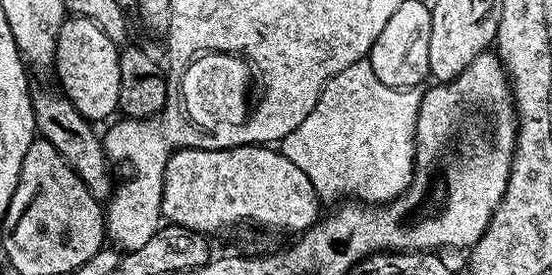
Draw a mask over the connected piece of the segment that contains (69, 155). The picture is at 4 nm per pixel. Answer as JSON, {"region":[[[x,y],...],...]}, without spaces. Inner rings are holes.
{"region":[[[37,89],[31,91],[38,138],[49,141],[49,145],[53,145],[53,149],[57,149],[61,157],[65,157],[65,161],[75,170],[77,177],[85,181],[89,193],[93,193],[95,199],[106,201],[111,198],[113,182],[111,183],[111,173],[107,169],[109,163],[105,158],[102,138],[97,131],[95,135],[94,129],[91,128],[94,126],[89,120],[81,113],[77,113],[75,106],[58,90],[55,91],[37,91]]]}

